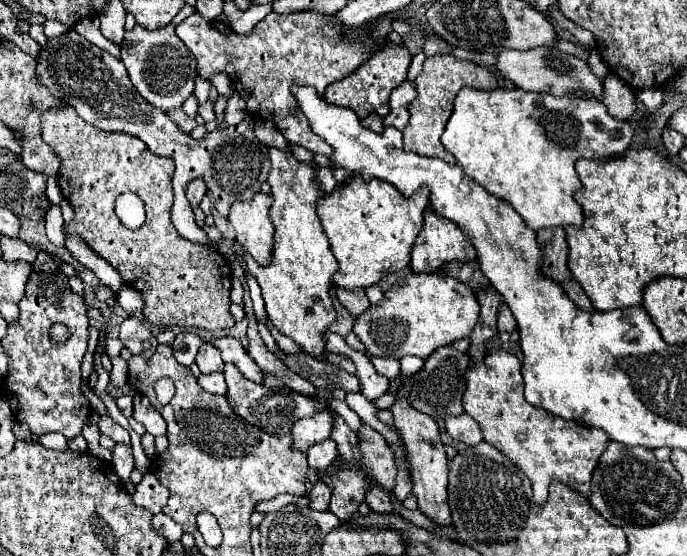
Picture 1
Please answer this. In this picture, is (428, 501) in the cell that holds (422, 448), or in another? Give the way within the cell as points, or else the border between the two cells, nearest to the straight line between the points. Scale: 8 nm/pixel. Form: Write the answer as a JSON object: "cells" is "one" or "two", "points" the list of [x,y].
{"cells":"one","points":[[426,475]]}

